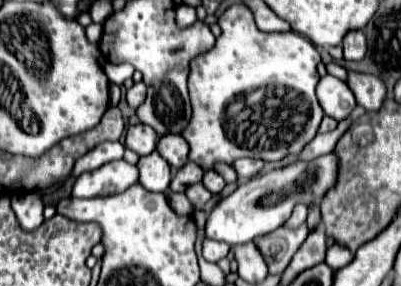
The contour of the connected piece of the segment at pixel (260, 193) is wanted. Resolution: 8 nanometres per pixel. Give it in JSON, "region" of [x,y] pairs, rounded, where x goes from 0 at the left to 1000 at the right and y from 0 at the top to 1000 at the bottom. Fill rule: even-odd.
{"region":[[[838,531],[793,545],[783,566],[738,559],[718,580],[668,594],[643,622],[618,629],[594,650],[569,692],[534,720],[514,769],[514,832],[554,839],[564,853],[608,853],[633,839],[638,825],[658,825],[688,797],[698,797],[728,748],[743,699],[763,720],[798,713],[818,650],[838,643]]]}

